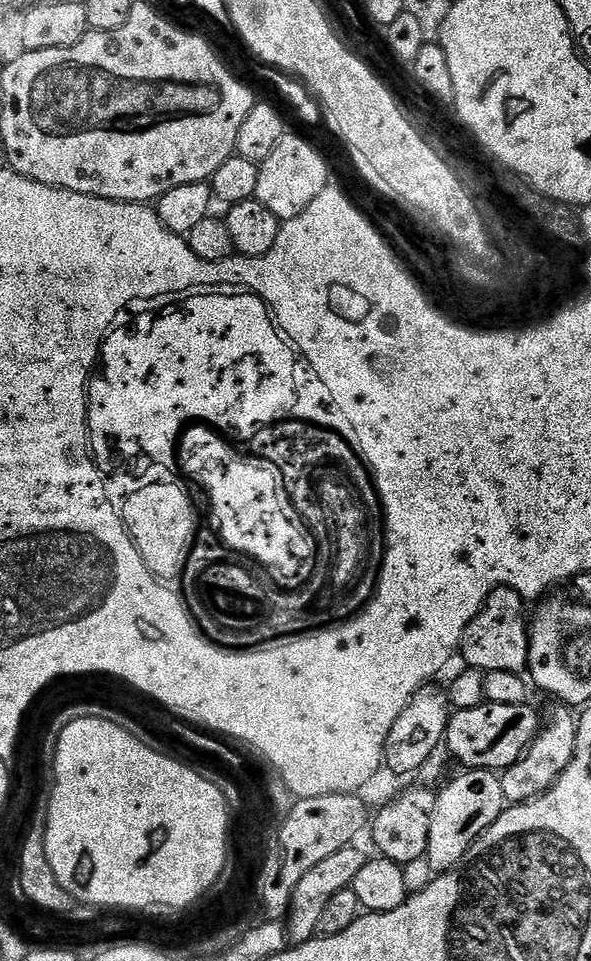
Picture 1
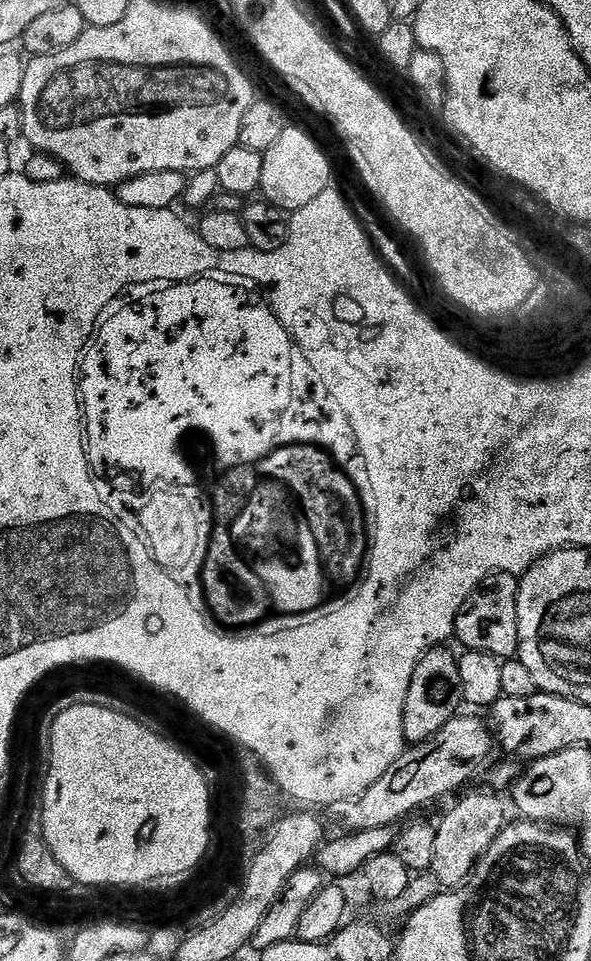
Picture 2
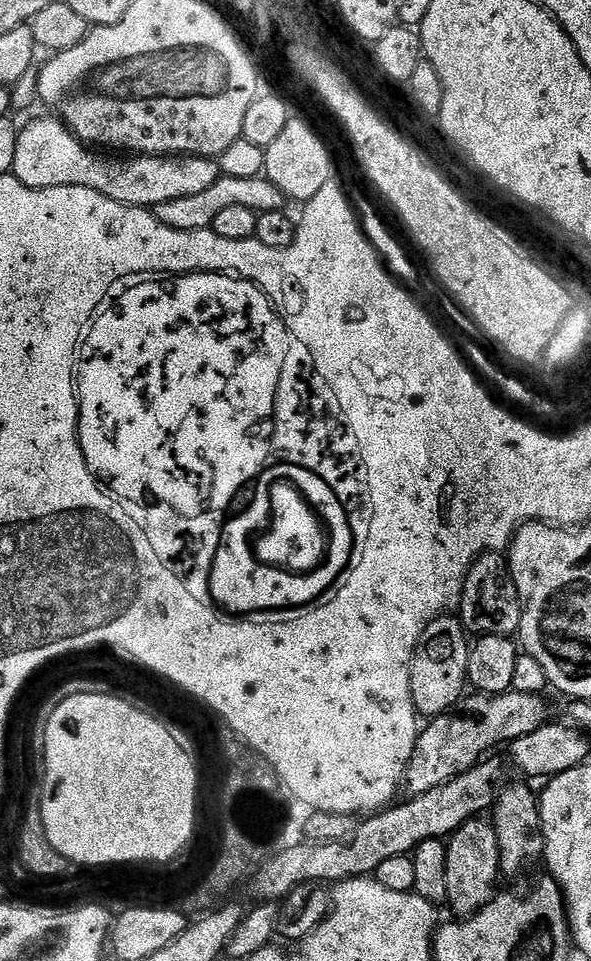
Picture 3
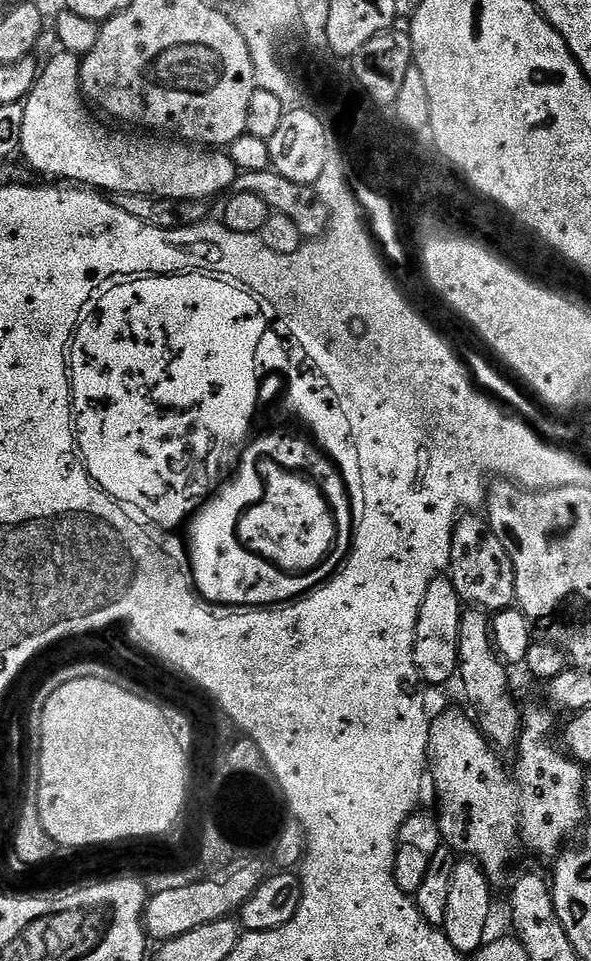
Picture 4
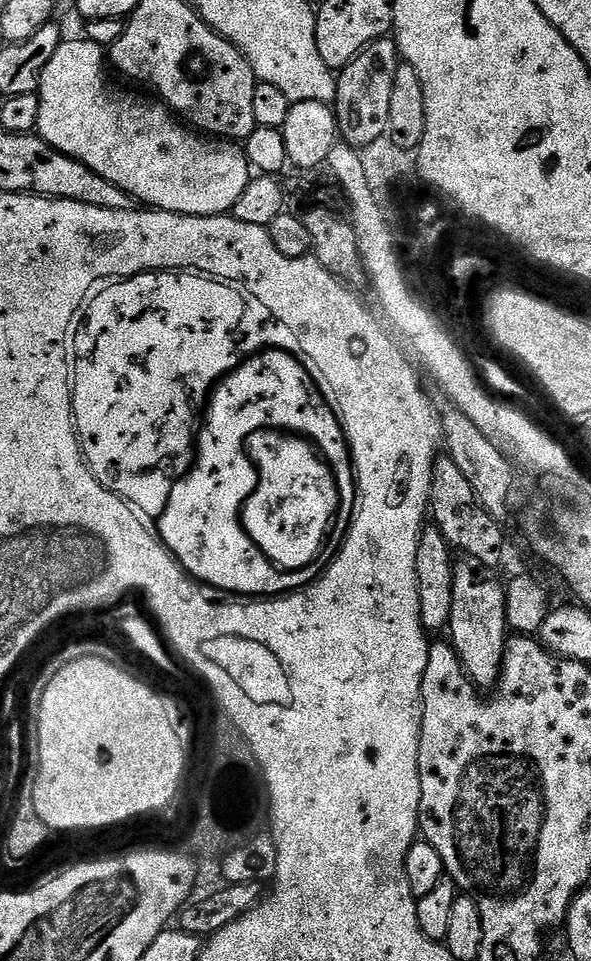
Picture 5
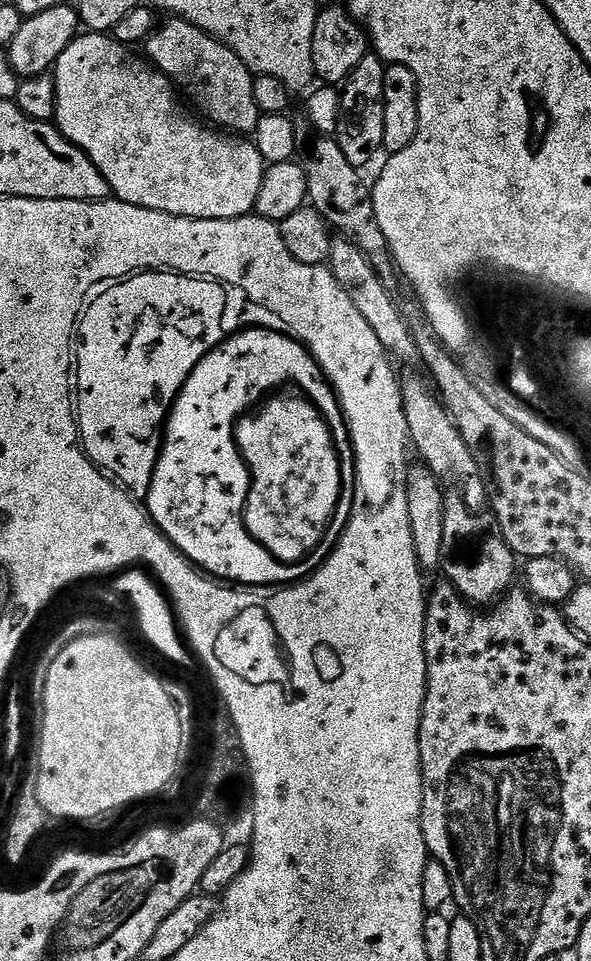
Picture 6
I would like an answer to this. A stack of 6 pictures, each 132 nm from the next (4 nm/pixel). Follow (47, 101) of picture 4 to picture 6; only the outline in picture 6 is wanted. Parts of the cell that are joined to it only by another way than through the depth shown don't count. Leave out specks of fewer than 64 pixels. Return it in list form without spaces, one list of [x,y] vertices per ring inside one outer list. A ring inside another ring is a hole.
[[[108,34],[77,35],[76,39],[70,42],[70,46],[66,46],[66,50],[62,50],[62,54],[54,65],[56,82],[54,123],[60,129],[60,135],[65,136],[75,148],[81,148],[88,155],[90,162],[94,162],[94,166],[102,174],[102,178],[106,178],[111,195],[117,200],[166,214],[194,218],[195,220],[225,220],[226,218],[249,215],[256,207],[258,190],[262,188],[262,178],[266,167],[262,154],[258,154],[255,143],[248,138],[237,138],[235,135],[225,134],[212,126],[203,128],[194,117],[188,116],[187,110],[176,101],[178,92],[172,81],[159,68],[149,63],[147,59],[141,58],[139,60],[132,52],[135,51],[129,50],[119,40]]]

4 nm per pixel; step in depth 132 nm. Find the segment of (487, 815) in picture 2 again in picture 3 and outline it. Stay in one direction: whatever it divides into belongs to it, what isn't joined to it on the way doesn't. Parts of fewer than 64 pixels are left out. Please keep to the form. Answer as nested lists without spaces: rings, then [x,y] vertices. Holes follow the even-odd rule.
[[[487,819],[468,820],[447,841],[446,854],[446,894],[447,907],[457,912],[457,917],[475,916],[485,904],[493,899],[492,887],[496,879],[501,879],[500,851],[498,838]]]

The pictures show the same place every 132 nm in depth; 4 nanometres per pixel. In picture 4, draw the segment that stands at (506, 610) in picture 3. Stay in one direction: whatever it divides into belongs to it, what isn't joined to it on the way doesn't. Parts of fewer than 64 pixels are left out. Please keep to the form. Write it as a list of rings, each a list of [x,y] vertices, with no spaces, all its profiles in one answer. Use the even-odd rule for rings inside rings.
[[[464,514],[457,520],[447,575],[465,605],[495,614],[516,604],[514,562],[510,562],[506,546],[498,542],[498,534],[490,531],[483,515]]]

